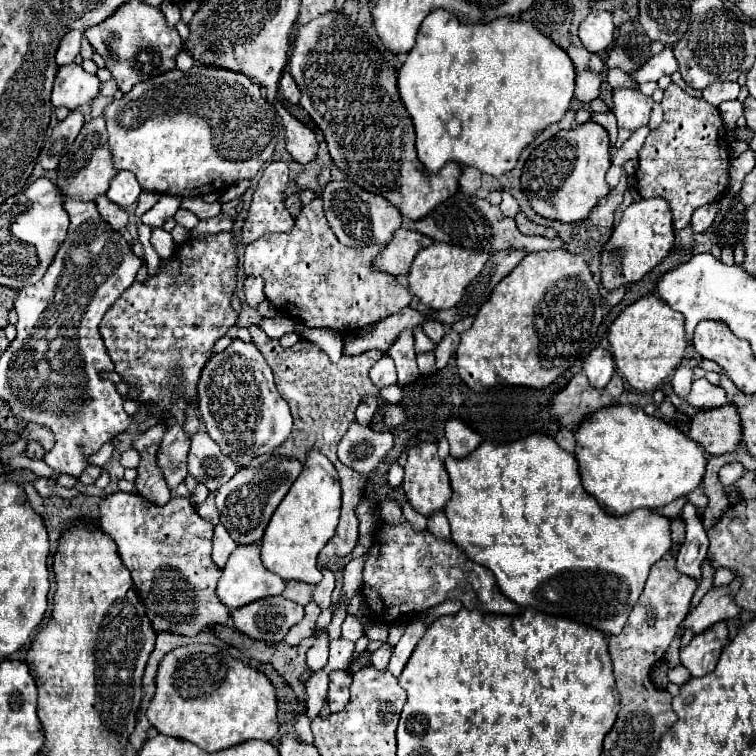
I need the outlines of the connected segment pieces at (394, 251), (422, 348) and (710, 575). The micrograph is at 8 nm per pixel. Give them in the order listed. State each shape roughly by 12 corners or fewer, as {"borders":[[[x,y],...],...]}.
{"borders":[[[401,227],[375,267],[405,275],[431,237]],[[415,331],[415,351],[427,353],[435,349],[423,331]],[[708,561],[701,565],[702,579],[692,598],[689,613],[713,586],[715,570]]]}

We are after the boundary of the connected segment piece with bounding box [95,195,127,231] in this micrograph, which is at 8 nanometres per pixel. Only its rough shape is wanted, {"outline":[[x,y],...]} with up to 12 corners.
{"outline":[[107,195],[95,203],[115,231],[127,225],[125,209],[109,201]]}

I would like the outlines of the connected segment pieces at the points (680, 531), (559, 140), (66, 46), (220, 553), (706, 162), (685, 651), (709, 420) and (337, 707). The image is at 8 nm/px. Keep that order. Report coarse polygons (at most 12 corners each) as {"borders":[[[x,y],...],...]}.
{"borders":[[[681,517],[671,521],[673,543],[683,543],[685,523]],[[595,121],[537,145],[521,171],[533,211],[587,219],[611,189]],[[69,31],[57,49],[57,65],[69,65],[79,55],[81,31]],[[219,523],[213,533],[213,561],[227,563],[237,543]],[[675,83],[635,177],[673,227],[727,191],[717,107]],[[715,623],[681,649],[693,677],[715,669],[727,623]],[[735,405],[699,411],[689,437],[709,455],[733,453],[741,441]],[[329,675],[329,709],[341,711],[349,701],[351,675]]]}

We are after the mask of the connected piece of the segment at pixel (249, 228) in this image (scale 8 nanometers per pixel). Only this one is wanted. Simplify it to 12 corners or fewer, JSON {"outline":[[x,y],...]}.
{"outline":[[271,161],[263,171],[241,243],[271,231],[291,231],[295,219],[283,193],[287,163]]}

